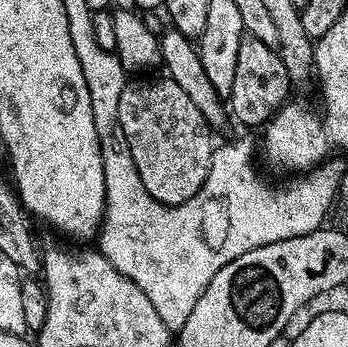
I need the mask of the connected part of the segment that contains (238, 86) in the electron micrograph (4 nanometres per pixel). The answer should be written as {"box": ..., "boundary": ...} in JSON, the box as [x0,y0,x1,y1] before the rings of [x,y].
{"box":[226,36,290,126],"boundary":[[[245,36],[238,47],[238,63],[234,66],[234,87],[226,99],[230,117],[240,125],[267,126],[273,115],[289,100],[290,82],[286,66],[277,50],[266,47],[262,39]]]}

